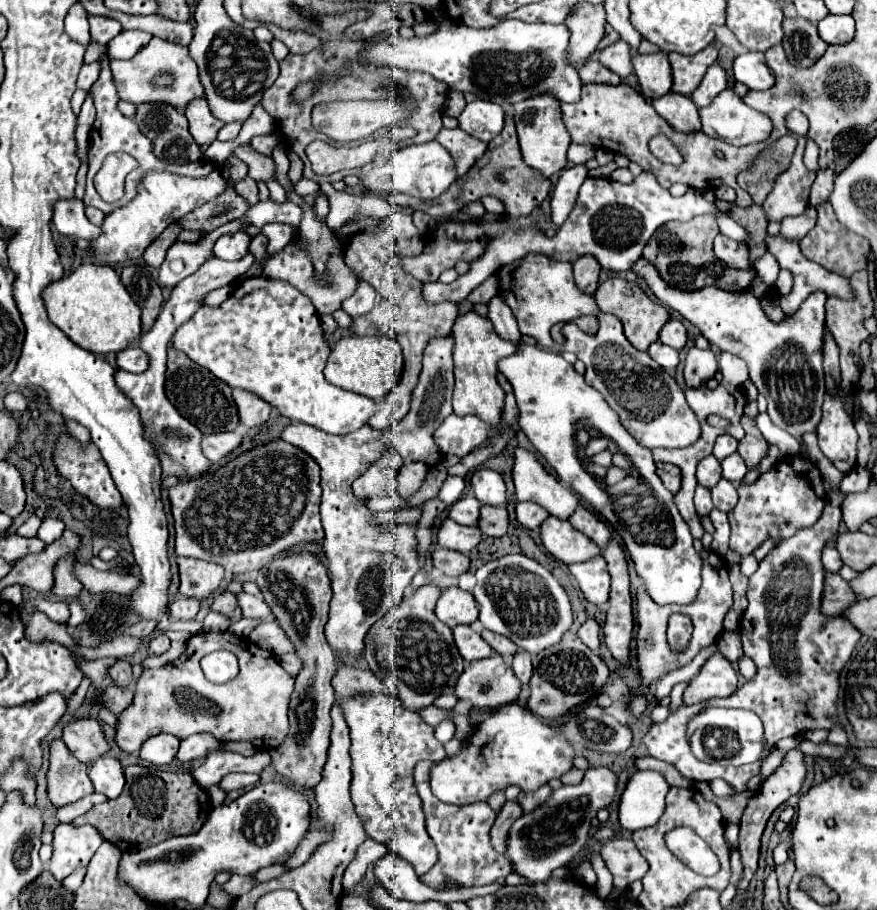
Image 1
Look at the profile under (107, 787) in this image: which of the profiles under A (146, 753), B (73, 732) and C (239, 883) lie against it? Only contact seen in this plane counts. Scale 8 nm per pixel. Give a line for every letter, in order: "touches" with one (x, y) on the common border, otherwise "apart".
A: apart
B: touches (96, 758)
C: apart

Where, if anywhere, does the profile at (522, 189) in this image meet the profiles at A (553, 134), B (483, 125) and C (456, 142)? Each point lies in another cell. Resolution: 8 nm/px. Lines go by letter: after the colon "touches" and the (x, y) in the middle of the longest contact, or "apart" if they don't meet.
A: touches (521, 152)
B: touches (501, 131)
C: touches (475, 163)

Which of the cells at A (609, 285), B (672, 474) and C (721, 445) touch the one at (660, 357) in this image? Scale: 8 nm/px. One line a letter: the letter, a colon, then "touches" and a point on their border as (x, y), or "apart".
A: touches (650, 344)
B: apart
C: apart

